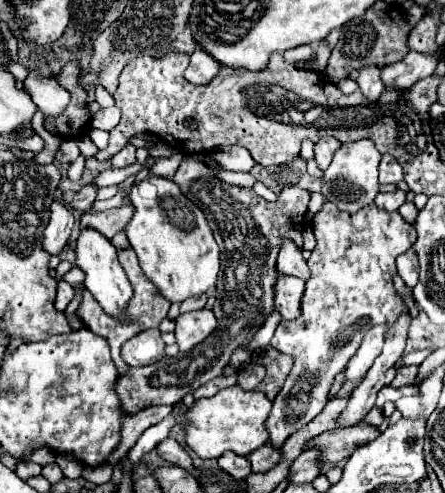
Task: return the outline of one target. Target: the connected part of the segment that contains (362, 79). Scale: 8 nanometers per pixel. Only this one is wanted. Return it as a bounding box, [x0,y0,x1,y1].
[357,67,383,101]

